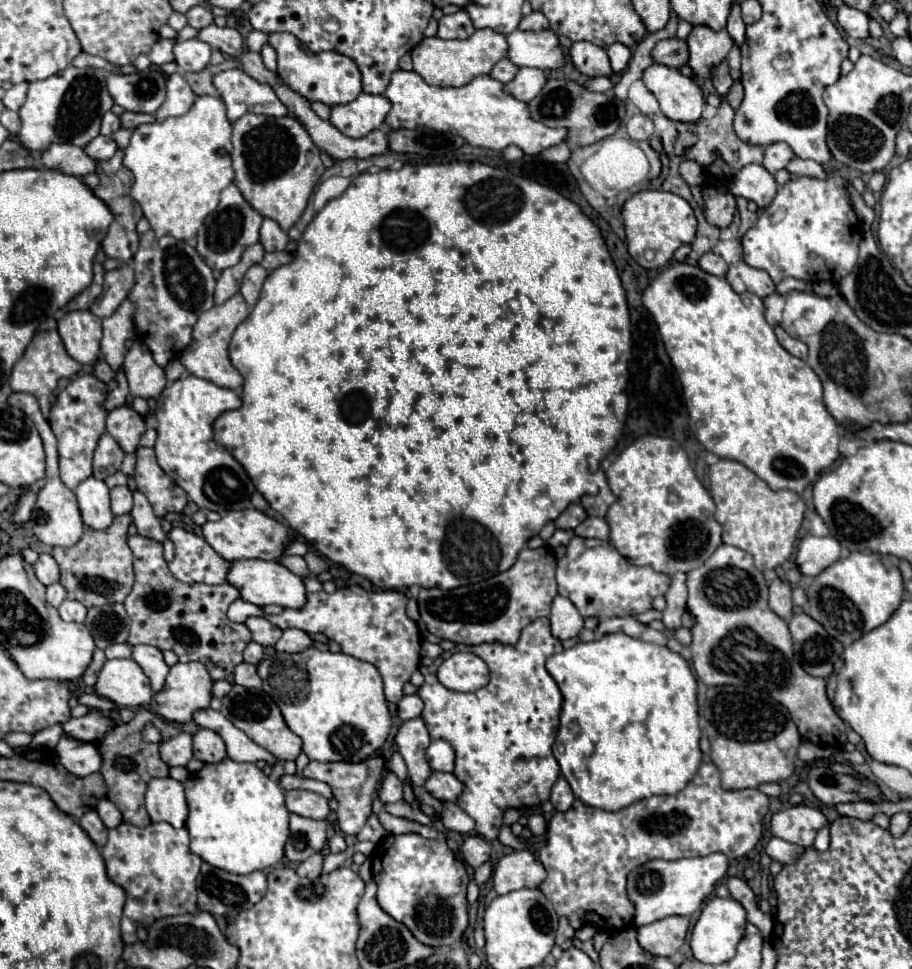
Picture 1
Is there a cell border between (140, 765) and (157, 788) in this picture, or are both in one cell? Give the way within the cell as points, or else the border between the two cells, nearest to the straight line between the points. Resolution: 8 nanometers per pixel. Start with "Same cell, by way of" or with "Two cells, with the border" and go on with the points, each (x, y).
Two cells, with the border (152, 823), (144, 803), (145, 792), (147, 791), (147, 784), (149, 783), (149, 780), (151, 780), (151, 778), (169, 777)

